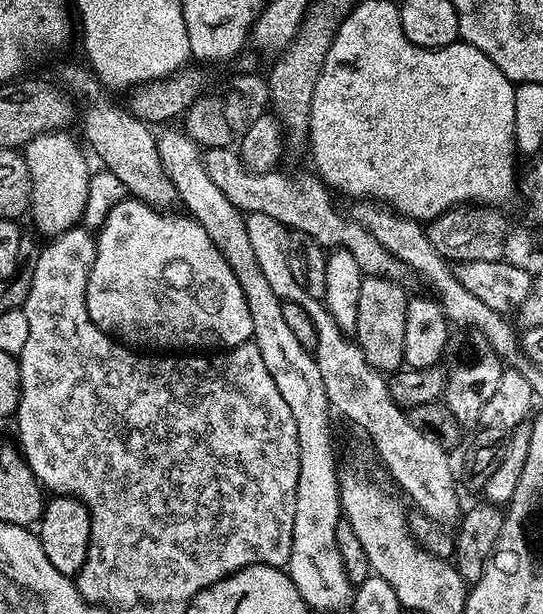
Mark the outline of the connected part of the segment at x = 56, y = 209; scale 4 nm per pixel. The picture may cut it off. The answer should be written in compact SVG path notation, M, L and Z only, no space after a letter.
M67 130L44 132L34 137L22 148L22 154L32 182L32 205L30 220L47 237L66 233L83 220L86 209L87 191L93 172L88 169L89 156L81 140Z

